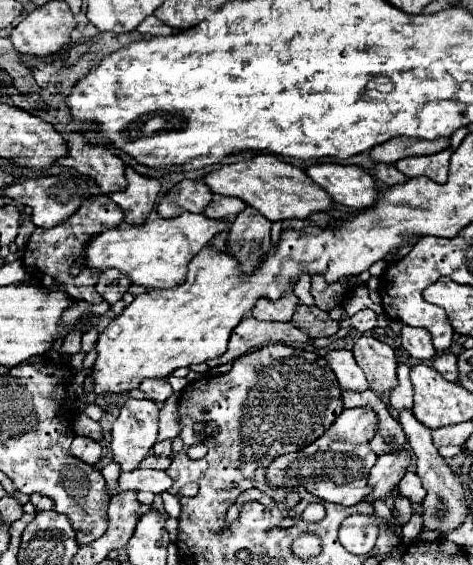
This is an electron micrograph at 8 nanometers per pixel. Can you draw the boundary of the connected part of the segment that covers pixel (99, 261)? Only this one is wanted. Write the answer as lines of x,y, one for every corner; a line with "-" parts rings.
152,213
142,225
122,223
116,229
106,229
98,233
84,245
84,263
90,269
106,271
116,267
122,275
126,275
134,285
144,287
174,287
186,279
186,267
190,259
208,245
216,233
224,229
224,221
216,221
206,217
204,213
182,213
172,219
162,219

